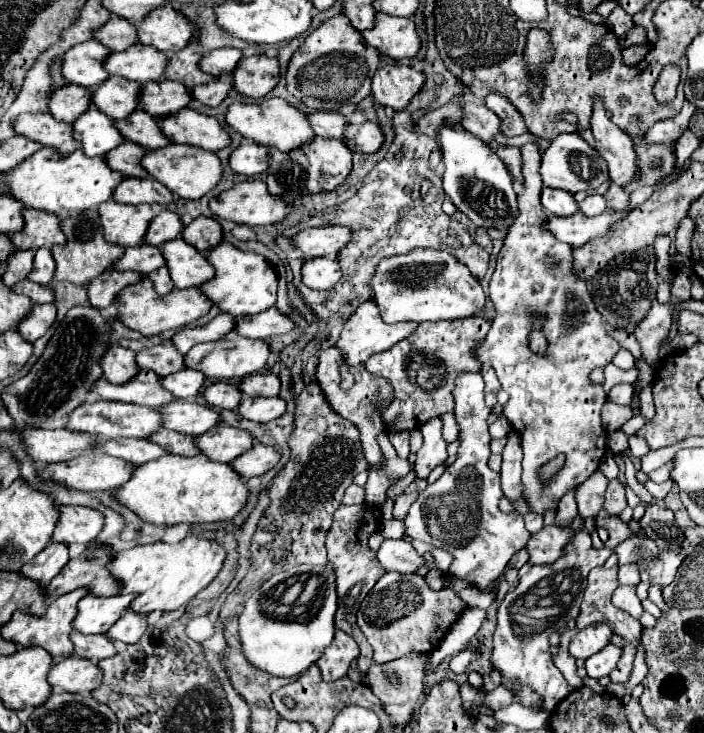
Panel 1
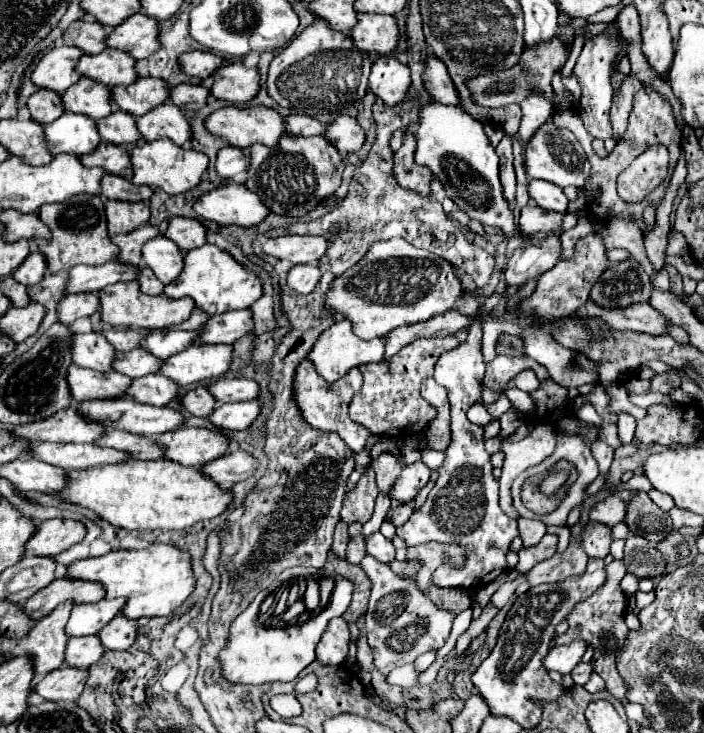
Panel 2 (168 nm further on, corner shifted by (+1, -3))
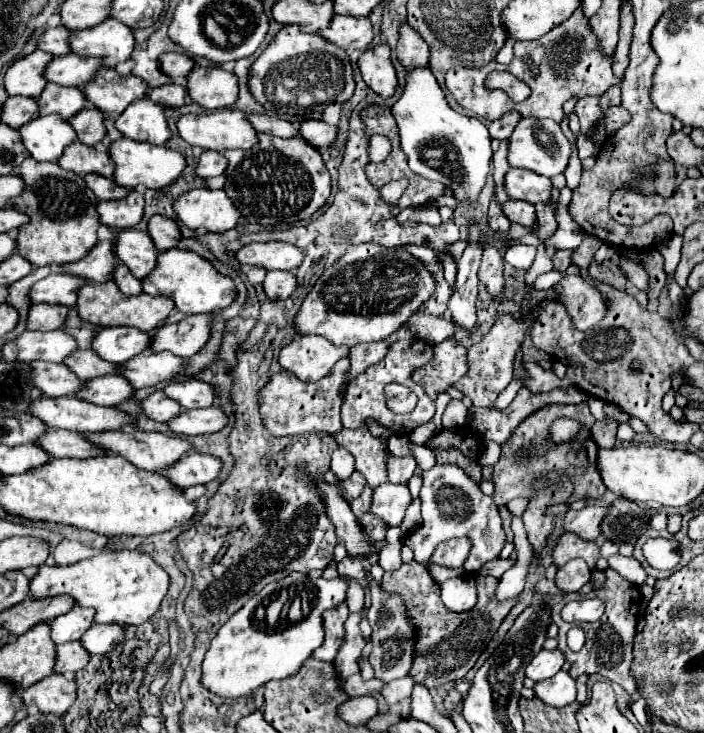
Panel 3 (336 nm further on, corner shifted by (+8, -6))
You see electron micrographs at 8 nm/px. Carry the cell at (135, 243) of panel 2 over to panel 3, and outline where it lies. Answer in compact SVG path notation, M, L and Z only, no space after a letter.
M99 241L95 245L95 251L89 251L85 259L63 265L61 271L85 277L91 283L105 283L111 281L115 265L117 265L115 241Z

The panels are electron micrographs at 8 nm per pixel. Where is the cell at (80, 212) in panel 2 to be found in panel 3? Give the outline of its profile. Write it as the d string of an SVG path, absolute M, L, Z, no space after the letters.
M31 157L23 161L15 173L27 183L27 191L15 199L15 207L31 219L17 235L17 251L35 267L65 265L83 259L87 251L97 245L97 229L101 225L97 213L99 201L83 177L61 169L57 163L39 163Z

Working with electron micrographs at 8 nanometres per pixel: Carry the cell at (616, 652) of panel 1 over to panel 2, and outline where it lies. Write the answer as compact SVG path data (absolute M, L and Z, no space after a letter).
M578 664L572 672L570 672L570 676L572 676L572 680L574 680L574 684L580 684L580 686L584 686L588 680L590 680L590 674L592 674L594 670L592 670L592 664Z

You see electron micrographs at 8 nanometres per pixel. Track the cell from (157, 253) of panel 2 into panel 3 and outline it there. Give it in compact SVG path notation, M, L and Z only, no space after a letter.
M129 229L119 231L115 237L115 255L121 259L137 279L145 279L157 267L157 255L151 237L147 233Z

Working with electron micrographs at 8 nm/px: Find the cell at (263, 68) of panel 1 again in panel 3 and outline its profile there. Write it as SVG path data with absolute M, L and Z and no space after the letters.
M195 67L187 79L189 97L203 109L223 109L239 99L237 75L221 67Z

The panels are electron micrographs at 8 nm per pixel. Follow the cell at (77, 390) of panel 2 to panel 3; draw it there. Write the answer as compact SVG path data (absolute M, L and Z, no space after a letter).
M35 361L31 365L33 365L33 371L35 371L35 385L45 393L45 397L77 395L85 387L85 383L87 383L87 381L79 379L63 363Z

